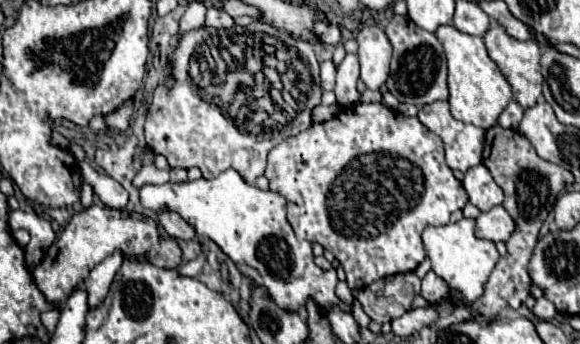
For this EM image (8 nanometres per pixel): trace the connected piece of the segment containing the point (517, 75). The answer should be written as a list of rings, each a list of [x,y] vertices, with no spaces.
[[[491,22],[491,28],[483,36],[483,40],[485,40],[485,46],[487,46],[489,58],[499,66],[501,74],[509,82],[509,86],[513,90],[515,102],[519,102],[519,106],[523,106],[523,108],[535,106],[537,98],[541,96],[541,84],[543,84],[543,76],[539,72],[541,70],[541,66],[539,66],[539,60],[541,60],[539,44],[533,42],[533,40],[525,40],[525,42],[515,40],[499,24],[495,24],[495,22]]]

